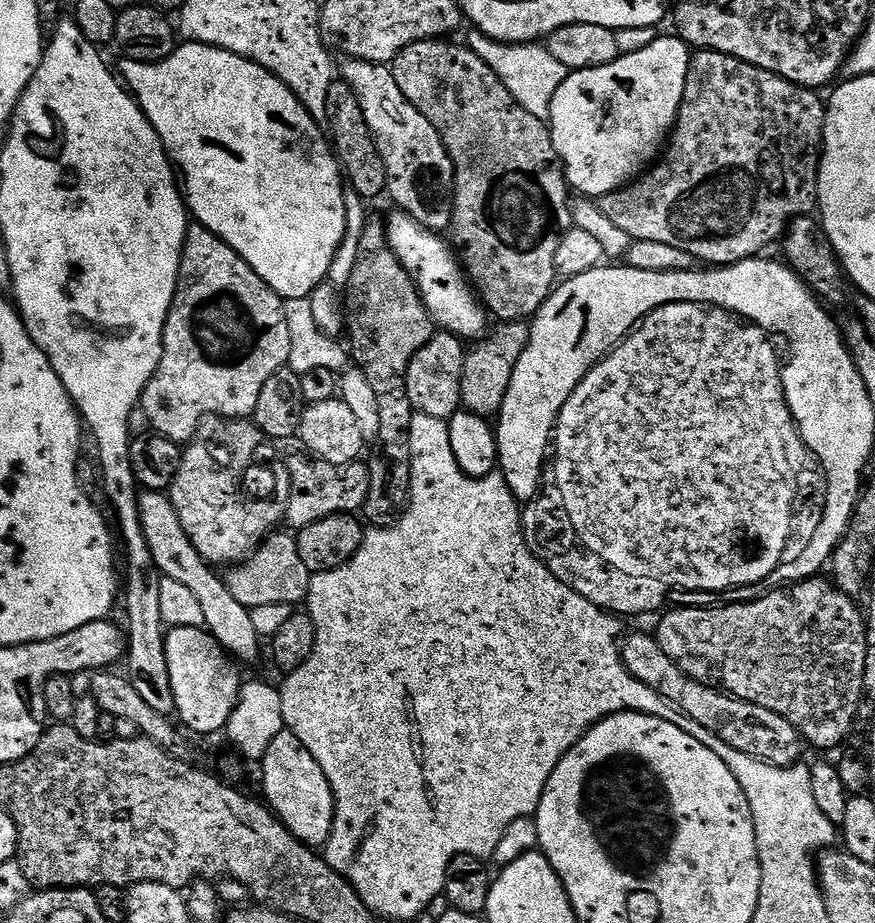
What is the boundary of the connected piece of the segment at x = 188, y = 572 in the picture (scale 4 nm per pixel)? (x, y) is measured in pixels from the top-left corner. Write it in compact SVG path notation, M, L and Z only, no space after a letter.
M141 491L138 518L142 522L142 534L146 534L146 540L150 542L150 552L154 554L154 562L158 566L160 575L182 582L182 586L189 587L197 595L206 617L204 627L208 629L208 633L223 646L229 656L237 661L258 659L262 638L254 630L250 609L234 599L234 594L230 594L225 577L221 573L219 576L216 573L219 571L204 560L202 554L198 554L198 550L192 544L191 538L186 534L178 518L168 493Z

